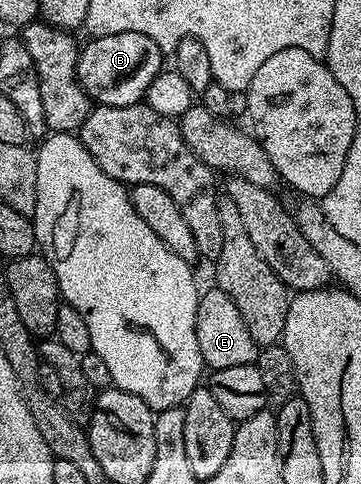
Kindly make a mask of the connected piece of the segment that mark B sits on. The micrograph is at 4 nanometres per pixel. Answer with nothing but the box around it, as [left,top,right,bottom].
[77,33,165,107]

